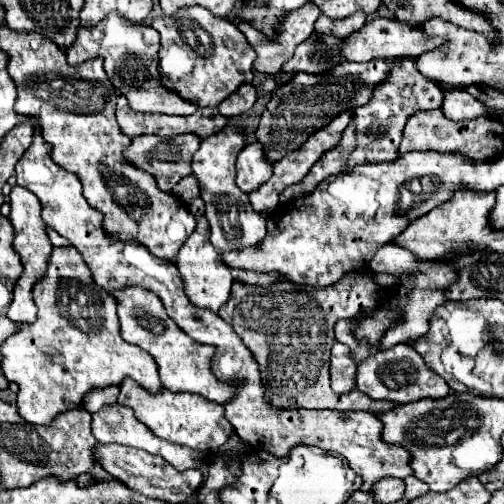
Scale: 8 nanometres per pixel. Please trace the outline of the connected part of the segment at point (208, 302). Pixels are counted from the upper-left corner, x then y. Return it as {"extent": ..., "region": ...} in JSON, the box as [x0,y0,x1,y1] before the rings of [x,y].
{"extent":[174,216,232,312],"region":[[[202,216],[198,218],[198,226],[194,234],[188,236],[188,240],[182,244],[182,248],[176,254],[174,264],[178,266],[178,272],[184,280],[186,296],[192,300],[192,304],[200,308],[210,308],[212,312],[218,312],[218,308],[230,298],[230,286],[232,286],[232,274],[226,264],[222,264],[220,252],[212,248],[210,244],[210,232],[208,232],[208,220]]]}

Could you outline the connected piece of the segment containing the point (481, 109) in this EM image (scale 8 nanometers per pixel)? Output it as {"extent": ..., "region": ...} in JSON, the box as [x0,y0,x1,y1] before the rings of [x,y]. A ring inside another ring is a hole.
{"extent":[442,90,494,120],"region":[[[464,90],[446,92],[444,94],[442,112],[448,118],[452,118],[452,120],[468,120],[468,118],[476,118],[476,116],[490,116],[490,114],[494,114],[492,110],[488,110],[482,102],[478,102],[476,98],[472,98]]]}

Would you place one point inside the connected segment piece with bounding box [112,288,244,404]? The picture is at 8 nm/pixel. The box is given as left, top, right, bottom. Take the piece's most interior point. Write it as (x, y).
(185, 366)

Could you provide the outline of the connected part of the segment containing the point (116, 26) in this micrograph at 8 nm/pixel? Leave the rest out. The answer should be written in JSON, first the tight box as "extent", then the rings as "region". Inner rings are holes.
{"extent":[64,12,198,116],"region":[[[112,12],[94,28],[80,28],[76,42],[64,52],[66,60],[72,62],[74,66],[92,60],[96,56],[102,56],[108,78],[112,80],[116,90],[128,98],[130,108],[136,112],[162,112],[162,114],[180,114],[180,116],[196,112],[198,108],[196,104],[184,100],[178,92],[164,88],[158,68],[158,50],[160,50],[160,34],[152,26],[132,24],[126,18]]]}

